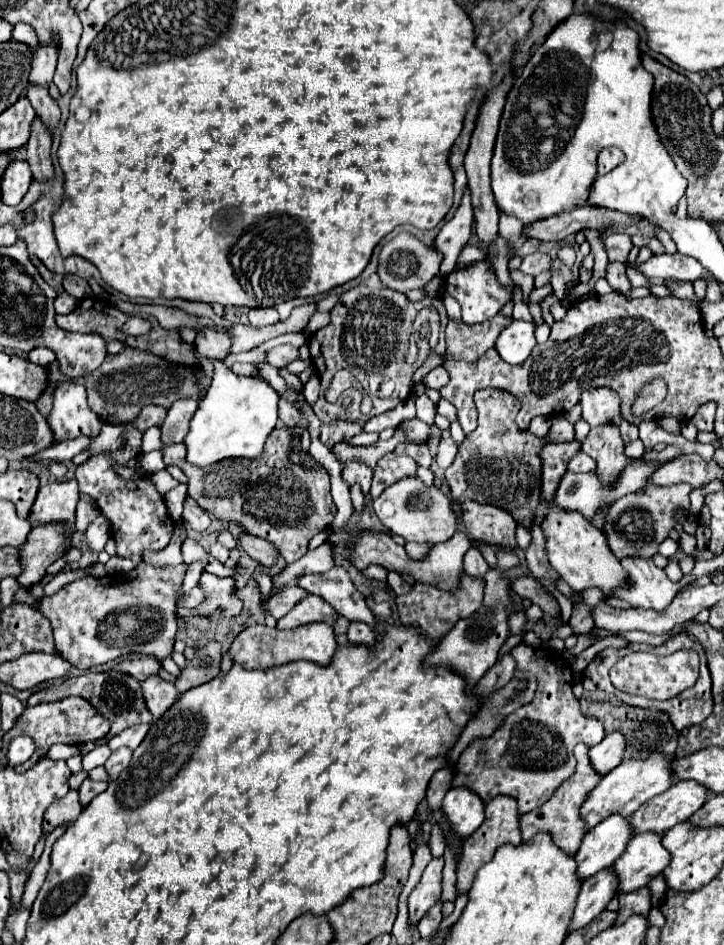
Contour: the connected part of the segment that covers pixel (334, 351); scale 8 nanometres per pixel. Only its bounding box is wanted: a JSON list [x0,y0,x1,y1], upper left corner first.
[308,275,448,415]

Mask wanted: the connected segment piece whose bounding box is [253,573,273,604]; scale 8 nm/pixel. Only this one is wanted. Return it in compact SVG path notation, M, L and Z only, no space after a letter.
M265 573L255 574L253 578L257 581L260 587L261 595L264 596L262 598L262 603L266 604L268 600L267 596L271 595L271 588L273 588L272 578Z

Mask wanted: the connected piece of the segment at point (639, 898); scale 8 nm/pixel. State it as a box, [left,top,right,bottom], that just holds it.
[618,887,650,925]

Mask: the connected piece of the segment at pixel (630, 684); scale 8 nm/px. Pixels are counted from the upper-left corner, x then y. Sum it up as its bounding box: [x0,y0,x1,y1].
[610,649,698,699]

